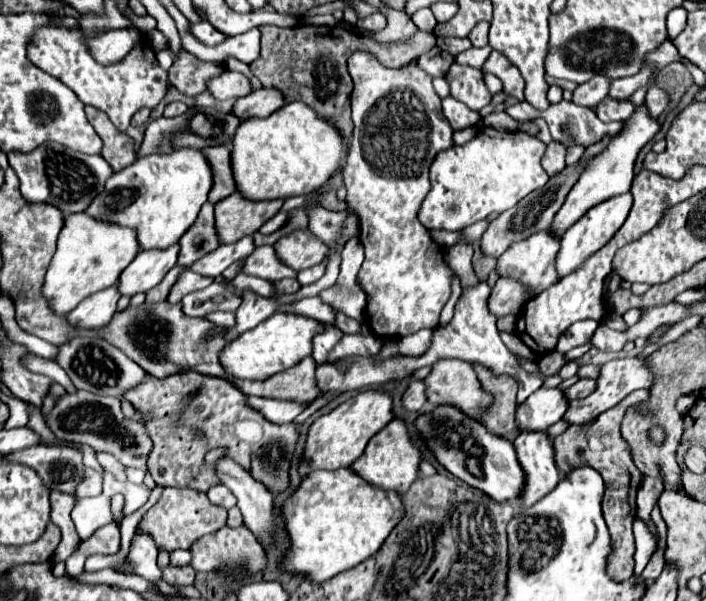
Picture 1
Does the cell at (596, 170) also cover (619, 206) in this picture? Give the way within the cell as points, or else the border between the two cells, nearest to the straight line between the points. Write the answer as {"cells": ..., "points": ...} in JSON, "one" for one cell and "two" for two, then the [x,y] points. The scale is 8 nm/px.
{"cells":"two","points":[[560,240],[562,240],[562,236],[567,232],[567,229],[572,227],[577,221],[580,221],[581,217],[591,207],[611,197],[630,192]]}

